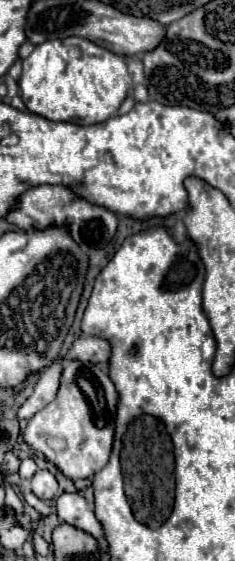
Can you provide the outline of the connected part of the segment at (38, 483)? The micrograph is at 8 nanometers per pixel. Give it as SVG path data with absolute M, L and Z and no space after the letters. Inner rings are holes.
M39 469L31 479L31 489L39 499L49 501L49 499L53 499L57 495L59 485L57 485L57 479L49 471L41 471Z

